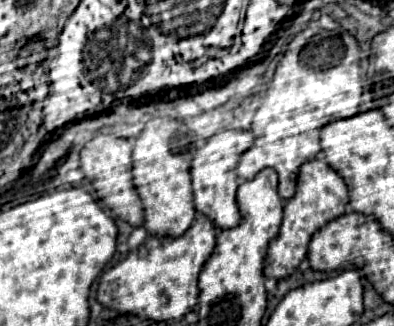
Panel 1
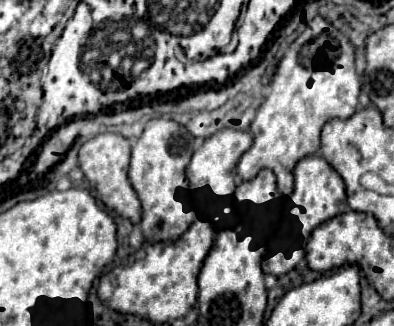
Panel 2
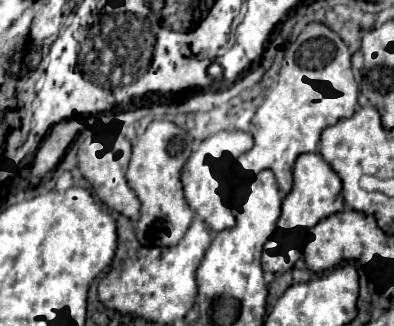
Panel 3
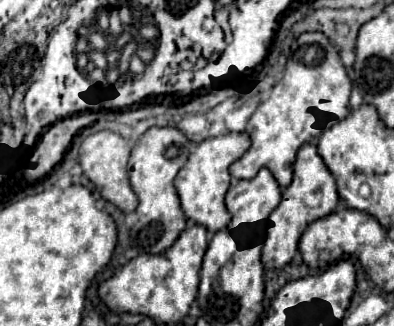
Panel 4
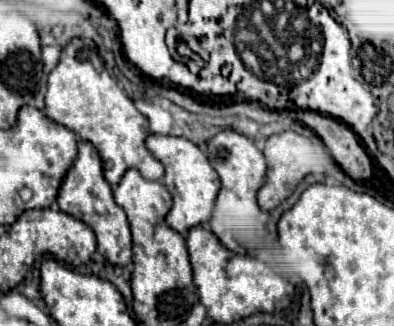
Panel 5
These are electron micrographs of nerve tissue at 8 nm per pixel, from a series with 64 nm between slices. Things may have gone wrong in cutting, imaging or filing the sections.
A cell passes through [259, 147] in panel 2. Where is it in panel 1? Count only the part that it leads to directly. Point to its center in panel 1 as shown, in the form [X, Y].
[303, 96]

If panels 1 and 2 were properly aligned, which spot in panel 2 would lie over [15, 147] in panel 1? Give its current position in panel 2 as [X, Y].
[15, 147]

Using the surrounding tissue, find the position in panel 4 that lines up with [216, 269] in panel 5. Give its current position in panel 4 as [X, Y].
[177, 269]

